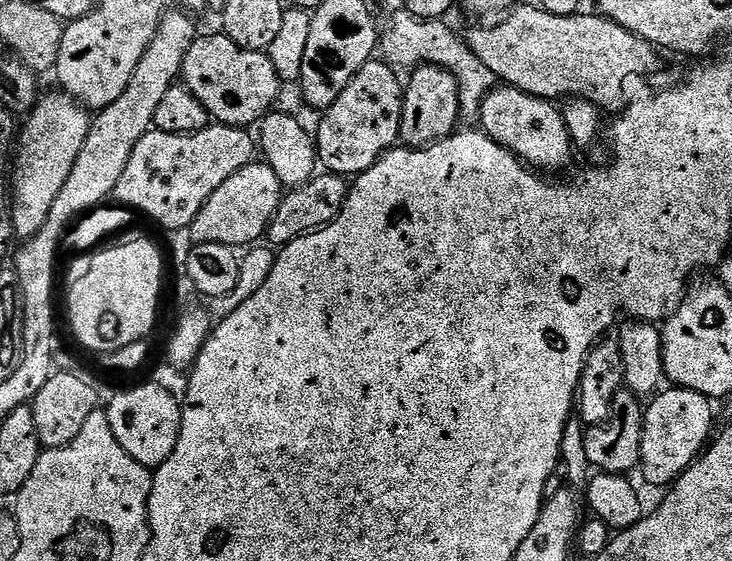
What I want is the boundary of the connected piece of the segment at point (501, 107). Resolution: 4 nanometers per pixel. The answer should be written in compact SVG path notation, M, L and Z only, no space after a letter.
M497 86L488 92L480 107L478 124L494 142L508 148L533 169L545 173L566 167L574 153L563 111L553 101L545 100L543 96L531 96L517 88Z

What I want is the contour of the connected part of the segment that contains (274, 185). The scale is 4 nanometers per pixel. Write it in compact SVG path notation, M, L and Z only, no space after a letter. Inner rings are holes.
M263 162L248 164L238 174L230 174L210 198L206 198L206 206L198 210L198 218L194 218L190 229L192 244L214 242L227 248L237 250L247 249L255 245L256 240L268 231L268 224L274 218L274 210L278 210L282 185L278 174L270 170L270 166Z

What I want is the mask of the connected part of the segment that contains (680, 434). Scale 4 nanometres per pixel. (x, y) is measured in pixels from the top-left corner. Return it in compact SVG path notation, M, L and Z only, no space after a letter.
M675 386L665 387L659 394L651 397L649 404L652 405L644 408L644 429L638 472L644 475L646 483L663 489L665 486L675 484L709 443L713 435L714 404L708 397L694 390Z

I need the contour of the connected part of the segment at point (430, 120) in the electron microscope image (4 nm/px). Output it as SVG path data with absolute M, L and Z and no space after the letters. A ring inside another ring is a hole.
M433 64L413 67L411 72L412 77L406 80L402 88L404 105L399 143L410 148L427 148L428 145L451 136L457 131L459 124L456 123L461 123L458 82L447 68L439 68Z

